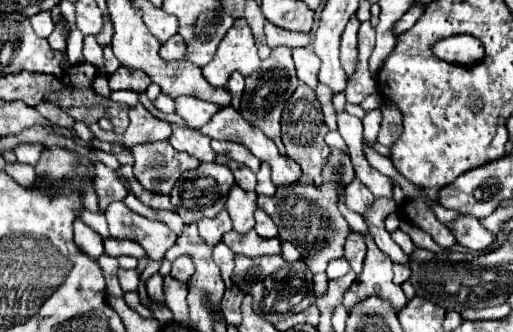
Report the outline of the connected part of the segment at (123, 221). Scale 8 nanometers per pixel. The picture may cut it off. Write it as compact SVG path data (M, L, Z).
M112 202L108 206L108 228L112 238L134 240L152 258L164 256L178 238L166 224L132 212L124 202Z

